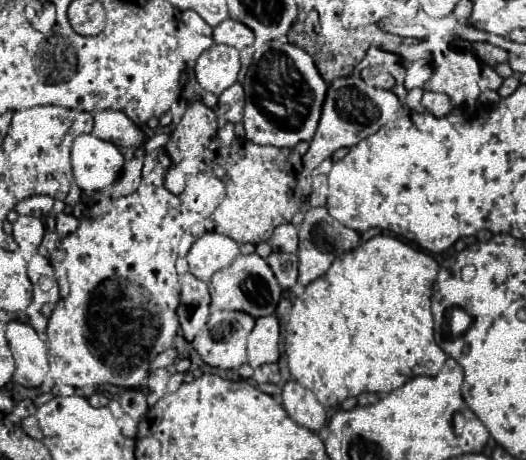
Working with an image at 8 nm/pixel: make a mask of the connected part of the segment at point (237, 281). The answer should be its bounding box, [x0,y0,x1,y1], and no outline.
[209,252,283,318]

